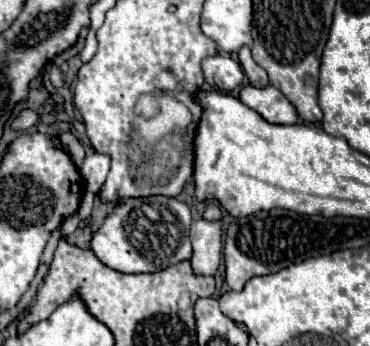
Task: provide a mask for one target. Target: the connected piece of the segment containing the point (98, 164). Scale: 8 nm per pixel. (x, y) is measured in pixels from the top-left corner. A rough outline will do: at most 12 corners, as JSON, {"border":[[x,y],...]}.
{"border":[[90,154],[80,172],[86,184],[104,184],[108,156]]}

